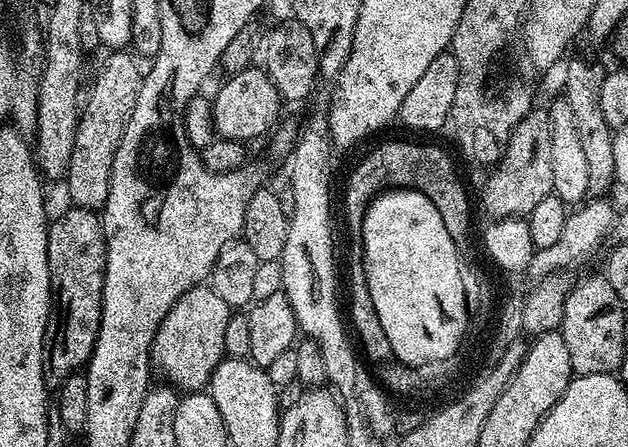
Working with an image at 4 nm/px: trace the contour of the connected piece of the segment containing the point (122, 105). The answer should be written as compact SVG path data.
M112 50L107 55L92 89L89 92L87 89L80 120L76 124L74 154L70 156L70 166L66 173L68 196L72 199L69 201L77 208L103 209L110 194L114 154L118 150L118 142L122 142L126 122L130 122L134 102L138 102L142 68L136 65L137 57L128 50Z

